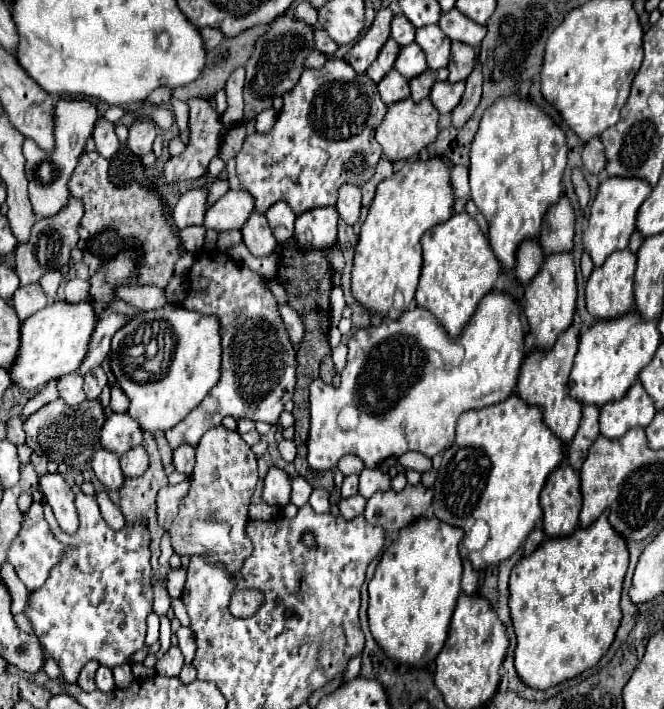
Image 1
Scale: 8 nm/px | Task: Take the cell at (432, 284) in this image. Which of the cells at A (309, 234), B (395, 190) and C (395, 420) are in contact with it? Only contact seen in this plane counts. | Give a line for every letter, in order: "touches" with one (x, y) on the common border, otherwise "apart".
A: apart
B: touches (421, 254)
C: touches (472, 313)

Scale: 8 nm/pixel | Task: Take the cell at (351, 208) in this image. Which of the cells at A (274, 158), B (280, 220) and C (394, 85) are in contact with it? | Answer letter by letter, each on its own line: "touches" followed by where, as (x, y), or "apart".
A: touches (342, 185)
B: apart
C: apart

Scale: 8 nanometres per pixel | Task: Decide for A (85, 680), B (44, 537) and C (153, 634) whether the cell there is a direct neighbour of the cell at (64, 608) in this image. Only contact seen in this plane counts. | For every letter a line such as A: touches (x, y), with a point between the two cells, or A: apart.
A: touches (84, 665)
B: touches (58, 540)
C: touches (146, 627)

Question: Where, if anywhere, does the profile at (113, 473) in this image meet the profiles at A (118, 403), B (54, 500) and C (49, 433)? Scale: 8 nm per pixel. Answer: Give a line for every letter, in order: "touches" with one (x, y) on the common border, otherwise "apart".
A: apart
B: apart
C: touches (93, 452)

